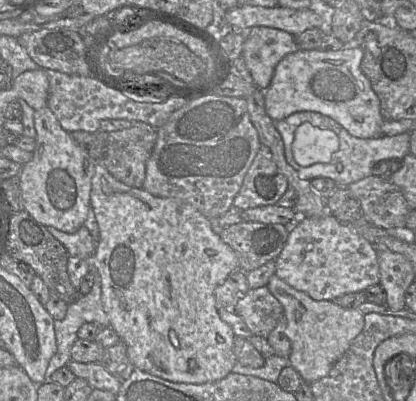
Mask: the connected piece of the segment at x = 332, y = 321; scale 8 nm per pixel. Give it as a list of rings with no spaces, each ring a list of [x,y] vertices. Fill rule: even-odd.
[[[275,274],[266,286],[284,310],[286,336],[291,343],[289,366],[307,383],[323,378],[362,331],[364,315],[355,308],[342,308],[332,300],[313,300],[307,293],[294,289]]]

